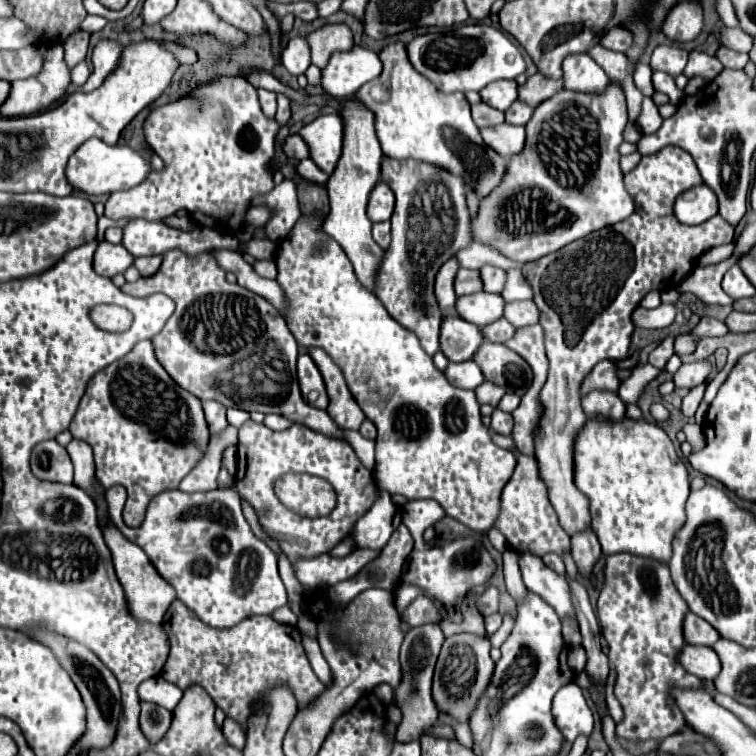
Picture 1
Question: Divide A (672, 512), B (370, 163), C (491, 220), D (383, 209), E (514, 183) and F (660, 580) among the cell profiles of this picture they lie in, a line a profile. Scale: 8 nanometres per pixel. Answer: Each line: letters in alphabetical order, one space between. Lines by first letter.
A
B
C E
D
F

